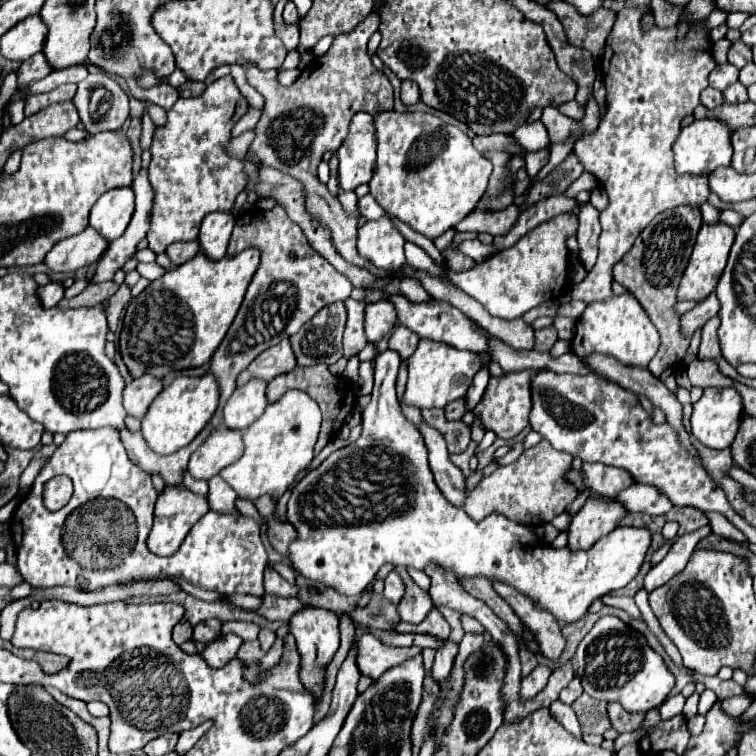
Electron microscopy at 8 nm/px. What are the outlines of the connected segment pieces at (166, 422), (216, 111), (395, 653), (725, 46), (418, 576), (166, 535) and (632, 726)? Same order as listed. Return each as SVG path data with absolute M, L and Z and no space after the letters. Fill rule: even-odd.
M206 373L202 377L176 377L168 387L162 389L162 393L152 401L146 415L142 417L142 435L146 443L158 455L176 453L178 449L186 447L208 425L214 411L218 409L218 401L220 389L212 373Z
M222 77L206 87L200 97L178 99L168 111L166 127L158 127L152 139L152 163L148 167L154 189L154 209L150 215L148 247L164 253L174 241L192 241L198 237L202 219L212 211L234 209L236 197L248 185L244 161L230 157L226 145L230 131L246 113L248 101L240 95L232 77Z
M366 633L360 641L358 641L358 655L356 655L356 665L358 671L366 677L370 677L372 681L380 679L382 673L386 673L388 669L404 663L406 659L418 655L422 649L420 647L390 647L384 645L380 639L376 639L374 635Z
M720 39L716 45L712 45L712 55L716 59L716 63L726 63L726 53L730 49L730 41L728 39Z
M407 567L407 571L412 580L423 590L428 591L430 588L430 578L423 572L412 567Z
M166 485L164 491L158 495L158 501L156 501L156 511L154 511L154 527L148 535L148 549L156 555L172 555L178 551L178 547L182 545L182 542L192 525L202 519L206 513L210 511L208 507L208 501L204 495L198 495L198 493L192 493L188 491L184 485Z
M608 701L606 703L606 709L608 709L608 717L610 718L612 726L618 732L633 732L642 726L644 720L643 713L629 713L620 703L614 703L614 701Z

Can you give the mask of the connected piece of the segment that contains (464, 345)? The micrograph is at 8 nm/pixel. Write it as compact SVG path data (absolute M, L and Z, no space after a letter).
M392 295L390 301L394 303L396 311L398 311L398 319L402 325L406 325L408 329L412 329L414 333L418 333L422 339L432 339L432 341L442 341L448 345L454 345L456 349L468 349L472 353L490 353L488 347L488 339L486 333L478 331L478 327L474 325L474 321L470 321L460 309L456 309L454 305L446 303L446 301L434 301L430 299L424 305L414 305L410 301L406 301L404 295Z

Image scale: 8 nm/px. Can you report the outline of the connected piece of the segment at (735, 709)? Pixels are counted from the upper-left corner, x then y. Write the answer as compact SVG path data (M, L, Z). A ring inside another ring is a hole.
M740 695L740 697L732 697L732 699L724 699L722 701L722 711L728 715L728 717L738 717L740 713L744 713L748 707L750 707L750 697L746 695Z

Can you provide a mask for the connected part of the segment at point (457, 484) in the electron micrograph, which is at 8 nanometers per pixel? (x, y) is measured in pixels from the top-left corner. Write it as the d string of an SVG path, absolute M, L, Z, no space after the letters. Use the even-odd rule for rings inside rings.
M420 423L418 431L428 449L428 465L430 465L430 471L434 475L438 489L452 505L460 507L462 501L466 499L462 471L448 459L446 443L442 441L442 435L436 429L430 429L430 425Z

